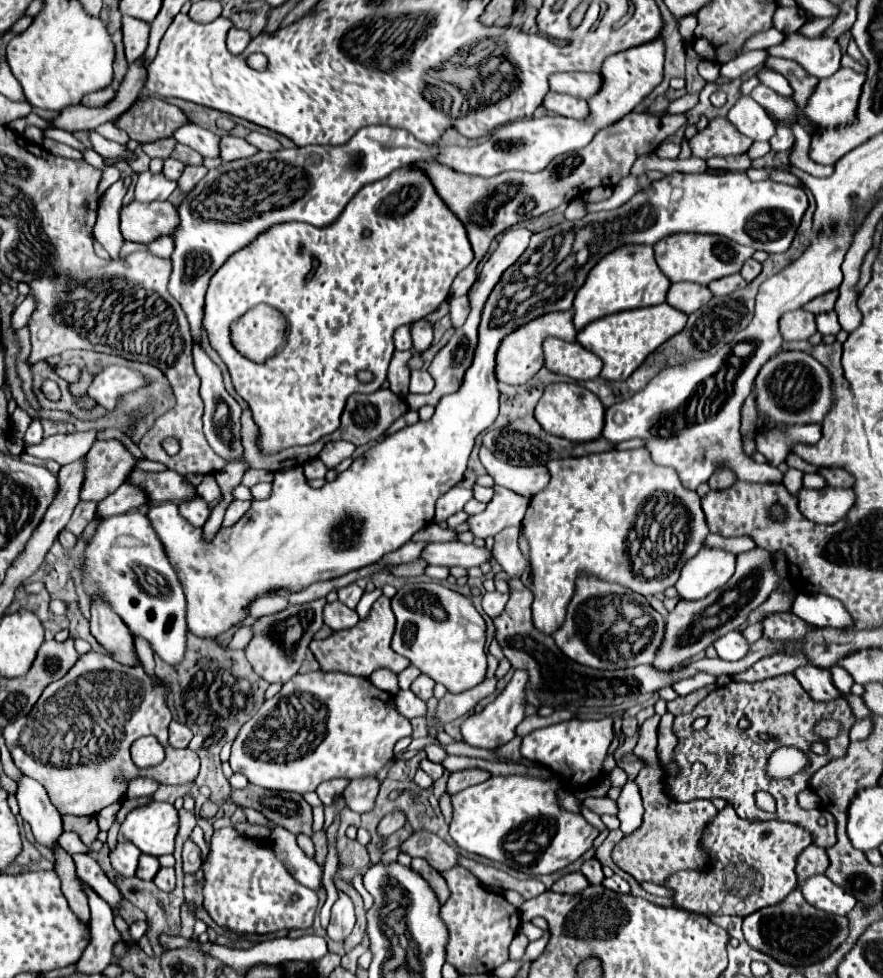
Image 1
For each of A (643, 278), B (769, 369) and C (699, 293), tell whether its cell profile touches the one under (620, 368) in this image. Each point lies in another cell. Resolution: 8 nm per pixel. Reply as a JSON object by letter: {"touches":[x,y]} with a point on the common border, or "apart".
{"A":{"touches":[620,311]},"B":"apart","C":{"touches":[677,309]}}

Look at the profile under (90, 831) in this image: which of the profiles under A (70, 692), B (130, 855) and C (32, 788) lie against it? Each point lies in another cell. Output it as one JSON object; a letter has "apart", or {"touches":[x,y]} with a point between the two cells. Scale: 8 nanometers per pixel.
{"A":{"touches":[79,816]},"B":"apart","C":{"touches":[62,823]}}

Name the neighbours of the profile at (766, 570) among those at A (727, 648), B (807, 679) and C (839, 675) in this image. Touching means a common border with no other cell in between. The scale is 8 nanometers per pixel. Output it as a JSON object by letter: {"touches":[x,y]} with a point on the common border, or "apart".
{"A":{"touches":[723,634]},"B":"apart","C":"apart"}

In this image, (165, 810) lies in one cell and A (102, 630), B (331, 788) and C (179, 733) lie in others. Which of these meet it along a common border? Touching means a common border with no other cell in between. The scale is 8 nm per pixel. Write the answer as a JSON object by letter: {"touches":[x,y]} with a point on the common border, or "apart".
{"A":"apart","B":"apart","C":"apart"}

